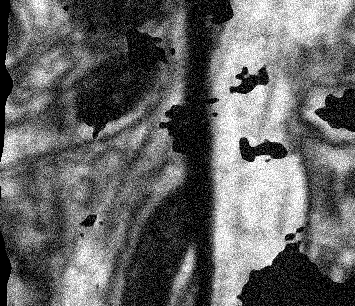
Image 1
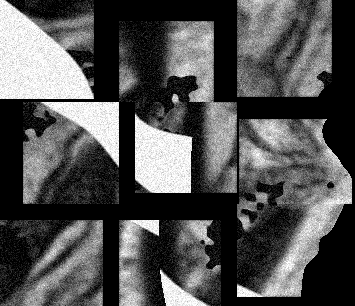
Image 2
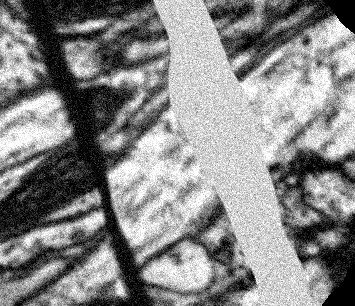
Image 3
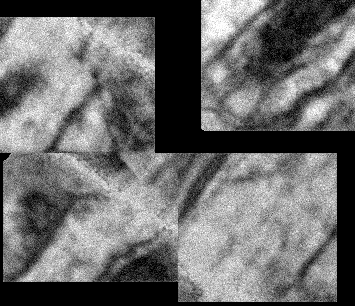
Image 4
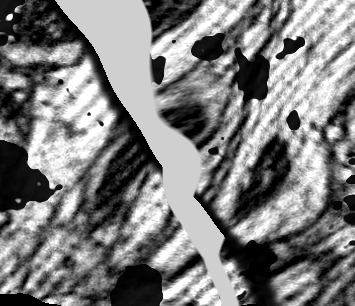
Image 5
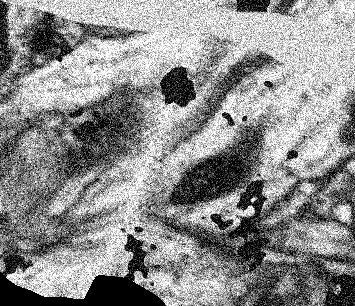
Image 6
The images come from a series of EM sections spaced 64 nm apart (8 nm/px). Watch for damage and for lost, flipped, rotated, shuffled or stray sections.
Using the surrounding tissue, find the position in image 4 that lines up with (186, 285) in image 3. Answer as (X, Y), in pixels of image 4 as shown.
(95, 150)

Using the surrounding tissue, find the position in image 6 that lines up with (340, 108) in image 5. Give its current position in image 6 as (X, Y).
(327, 172)

